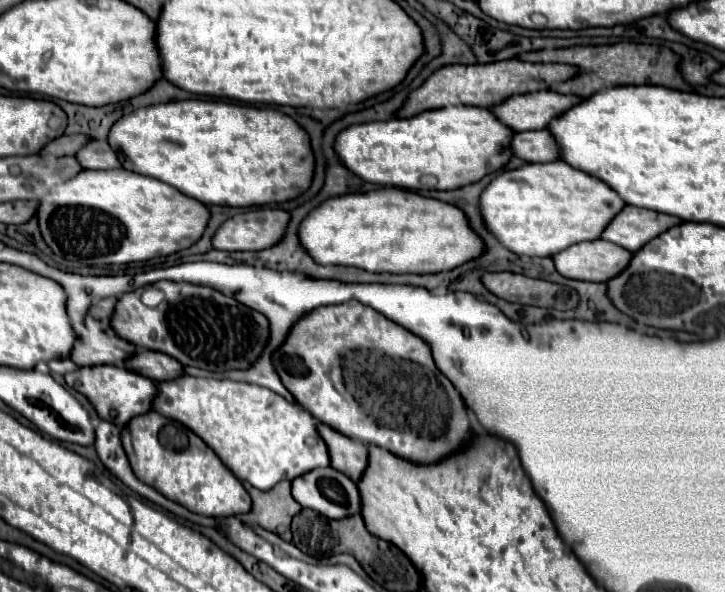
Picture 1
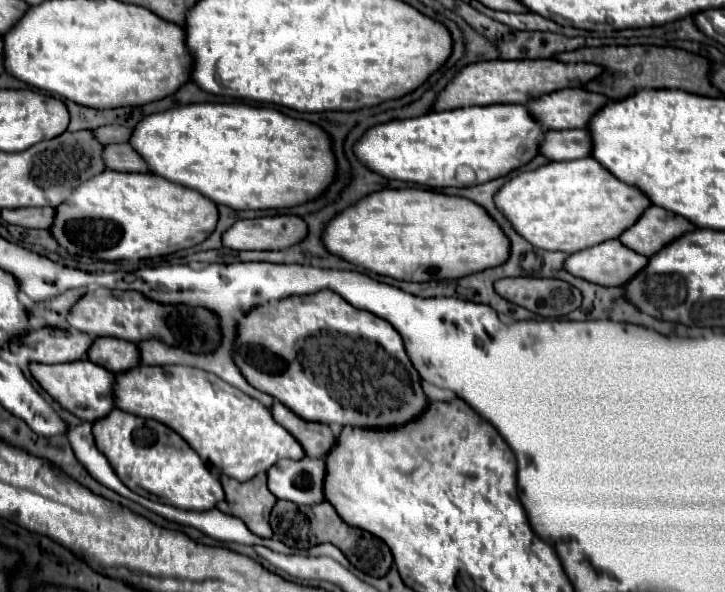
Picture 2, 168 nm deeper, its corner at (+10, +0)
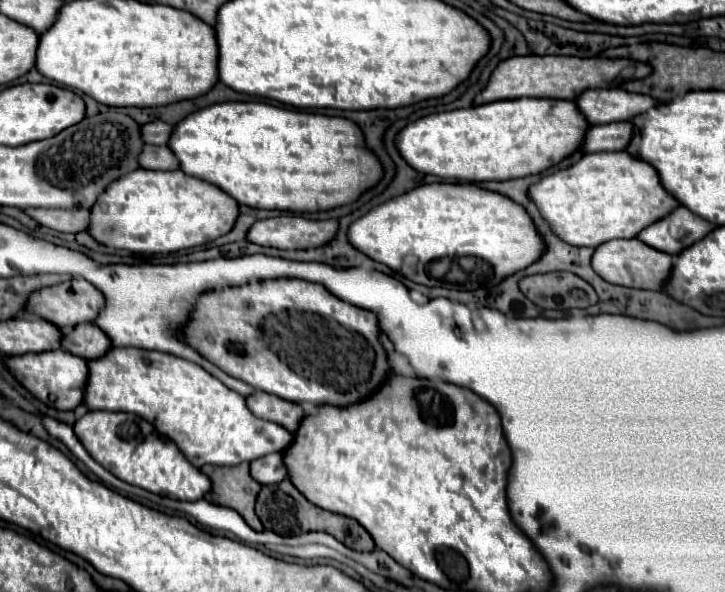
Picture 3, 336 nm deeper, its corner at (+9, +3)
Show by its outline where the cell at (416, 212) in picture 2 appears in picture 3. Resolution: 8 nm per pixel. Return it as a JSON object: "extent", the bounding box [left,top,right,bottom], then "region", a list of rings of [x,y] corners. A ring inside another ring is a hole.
{"extent":[348,183,546,291],"region":[[[472,183],[416,187],[352,223],[348,237],[356,249],[396,273],[402,271],[406,255],[416,255],[420,259],[420,275],[412,277],[416,283],[458,291],[494,287],[546,253],[546,241],[522,205]]]}

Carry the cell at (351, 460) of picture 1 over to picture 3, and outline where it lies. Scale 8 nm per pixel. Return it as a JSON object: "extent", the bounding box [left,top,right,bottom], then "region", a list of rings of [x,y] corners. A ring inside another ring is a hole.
{"extent":[246,391,304,433],"region":[[[254,391],[252,395],[248,395],[246,405],[256,417],[266,419],[266,421],[274,421],[274,423],[286,427],[290,433],[294,433],[298,429],[300,419],[304,417],[298,403],[284,401],[280,397],[264,393],[264,391]]]}

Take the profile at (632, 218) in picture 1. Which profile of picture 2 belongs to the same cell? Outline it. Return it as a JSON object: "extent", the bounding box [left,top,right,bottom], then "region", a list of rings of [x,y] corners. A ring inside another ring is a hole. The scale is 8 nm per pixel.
{"extent":[619,206,695,256],"region":[[[649,206],[637,224],[629,226],[625,232],[621,232],[619,242],[627,248],[635,250],[637,254],[651,256],[657,252],[657,248],[669,244],[669,240],[675,240],[677,236],[693,230],[695,226],[685,220],[683,216],[677,216],[665,208]]]}

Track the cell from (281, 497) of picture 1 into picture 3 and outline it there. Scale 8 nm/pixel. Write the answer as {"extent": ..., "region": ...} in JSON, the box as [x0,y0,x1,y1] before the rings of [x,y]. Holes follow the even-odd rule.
{"extent":[202,465,262,531],"region":[[[204,465],[202,471],[212,481],[212,501],[238,511],[254,531],[262,531],[262,523],[254,513],[254,495],[258,495],[258,483],[250,477],[248,465]]]}

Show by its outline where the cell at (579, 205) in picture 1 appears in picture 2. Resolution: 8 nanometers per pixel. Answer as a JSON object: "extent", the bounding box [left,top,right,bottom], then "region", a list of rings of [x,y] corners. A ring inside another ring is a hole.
{"extent":[493,158,651,254],"region":[[[593,158],[549,162],[535,170],[519,172],[495,192],[493,200],[513,230],[531,246],[567,254],[617,238],[651,206],[645,194],[621,184]]]}

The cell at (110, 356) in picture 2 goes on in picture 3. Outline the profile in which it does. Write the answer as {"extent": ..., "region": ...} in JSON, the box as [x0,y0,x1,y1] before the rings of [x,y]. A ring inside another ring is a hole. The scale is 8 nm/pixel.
{"extent":[60,323,110,361],"region":[[[78,323],[70,333],[62,333],[60,347],[90,361],[106,353],[106,349],[110,349],[110,341],[94,323]]]}

